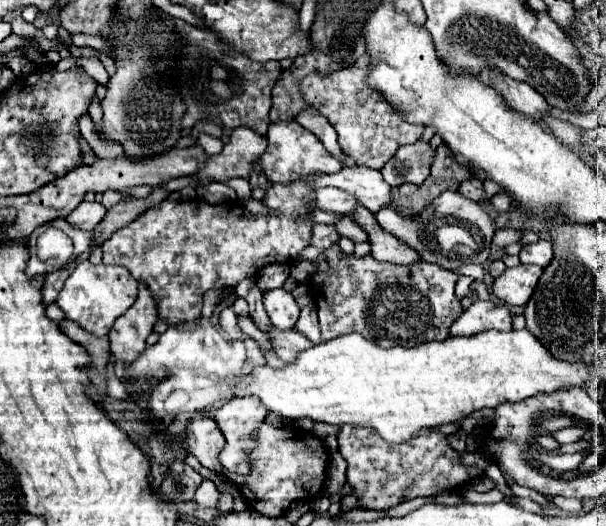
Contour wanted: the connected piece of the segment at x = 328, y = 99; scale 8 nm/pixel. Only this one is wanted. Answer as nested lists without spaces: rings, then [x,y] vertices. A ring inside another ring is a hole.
[[[364,56],[356,60],[352,66],[346,66],[334,74],[310,74],[302,80],[300,92],[304,100],[316,106],[322,112],[322,116],[334,126],[344,154],[352,156],[358,166],[380,170],[402,144],[414,144],[424,132],[424,128],[402,122],[402,118],[392,110],[392,106],[382,98],[382,94],[364,84],[366,66],[368,58]]]

